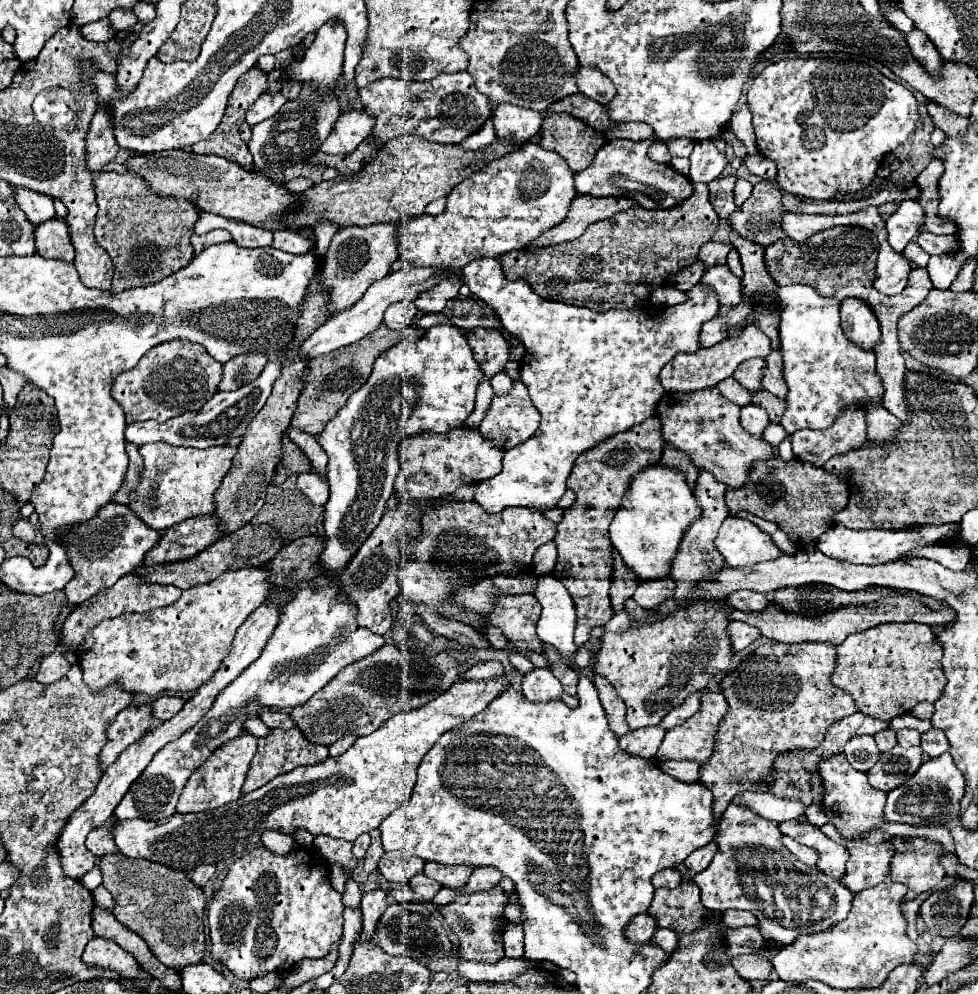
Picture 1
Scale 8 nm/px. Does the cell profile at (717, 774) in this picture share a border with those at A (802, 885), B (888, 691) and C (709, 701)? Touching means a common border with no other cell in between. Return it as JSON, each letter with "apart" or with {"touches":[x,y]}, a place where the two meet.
{"A":{"touches":[724,811]},"B":{"touches":[837,686]},"C":{"touches":[718,727]}}

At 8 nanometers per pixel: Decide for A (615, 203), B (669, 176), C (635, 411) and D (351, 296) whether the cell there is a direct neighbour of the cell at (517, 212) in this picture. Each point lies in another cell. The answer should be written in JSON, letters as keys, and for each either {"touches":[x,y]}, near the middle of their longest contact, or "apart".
{"A":{"touches":[555,224]},"B":{"touches":[574,185]},"C":{"touches":[478,258]},"D":{"touches":[397,239]}}

